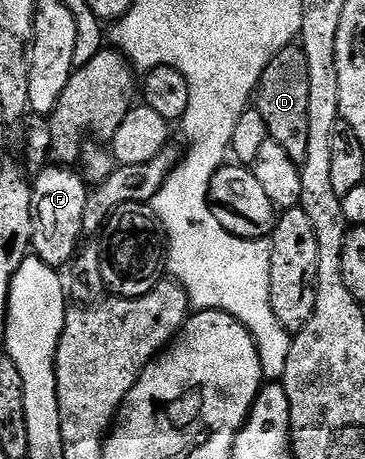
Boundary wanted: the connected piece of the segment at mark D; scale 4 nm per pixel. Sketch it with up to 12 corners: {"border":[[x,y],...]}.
{"border":[[285,45],[264,67],[256,108],[269,140],[308,155],[308,59]]}

